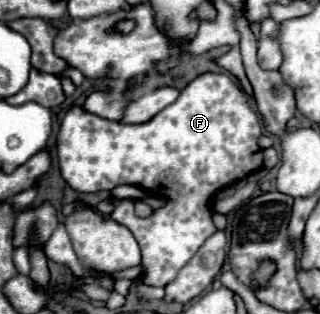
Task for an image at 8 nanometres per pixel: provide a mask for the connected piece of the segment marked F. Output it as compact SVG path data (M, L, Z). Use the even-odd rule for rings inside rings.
M206 72L194 78L180 92L174 104L166 106L154 118L142 124L110 122L96 114L82 112L80 106L70 108L60 126L56 152L60 160L60 172L64 172L64 180L76 192L100 192L110 190L118 184L132 184L166 200L166 204L154 210L148 218L132 218L130 222L120 222L134 234L136 242L140 244L140 280L146 286L166 286L190 262L206 238L216 232L216 226L212 222L212 198L220 190L248 178L252 172L258 172L264 166L264 148L258 144L262 128L262 118L256 110L252 110L250 96L238 84L234 84L228 74Z

